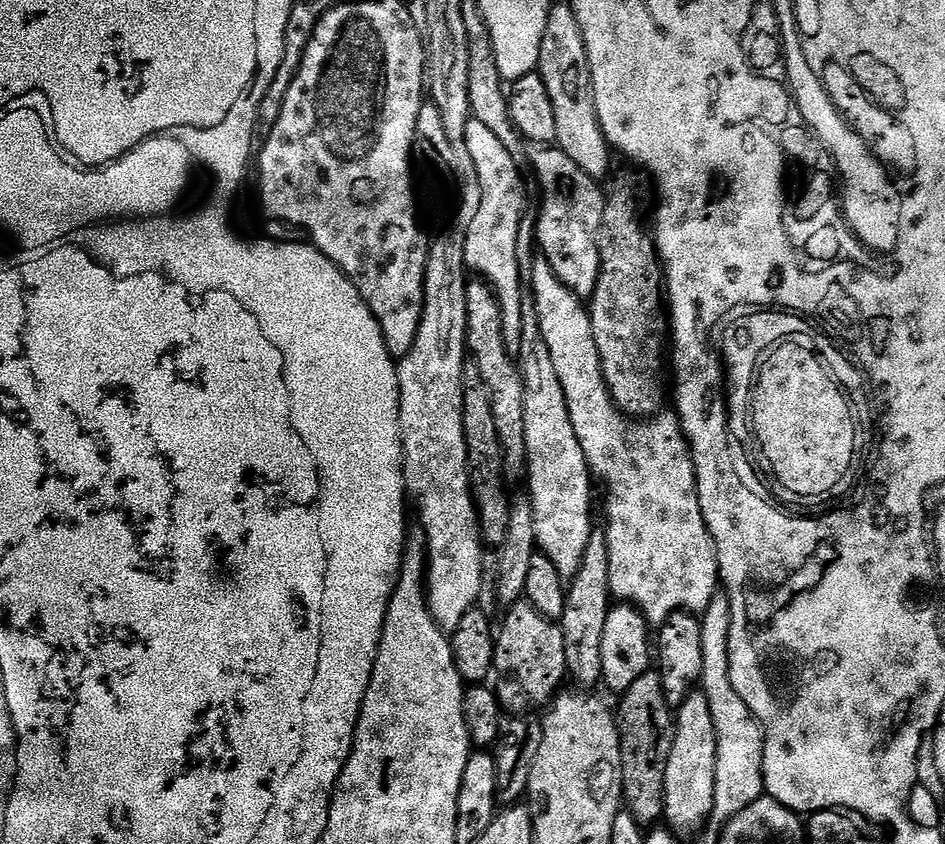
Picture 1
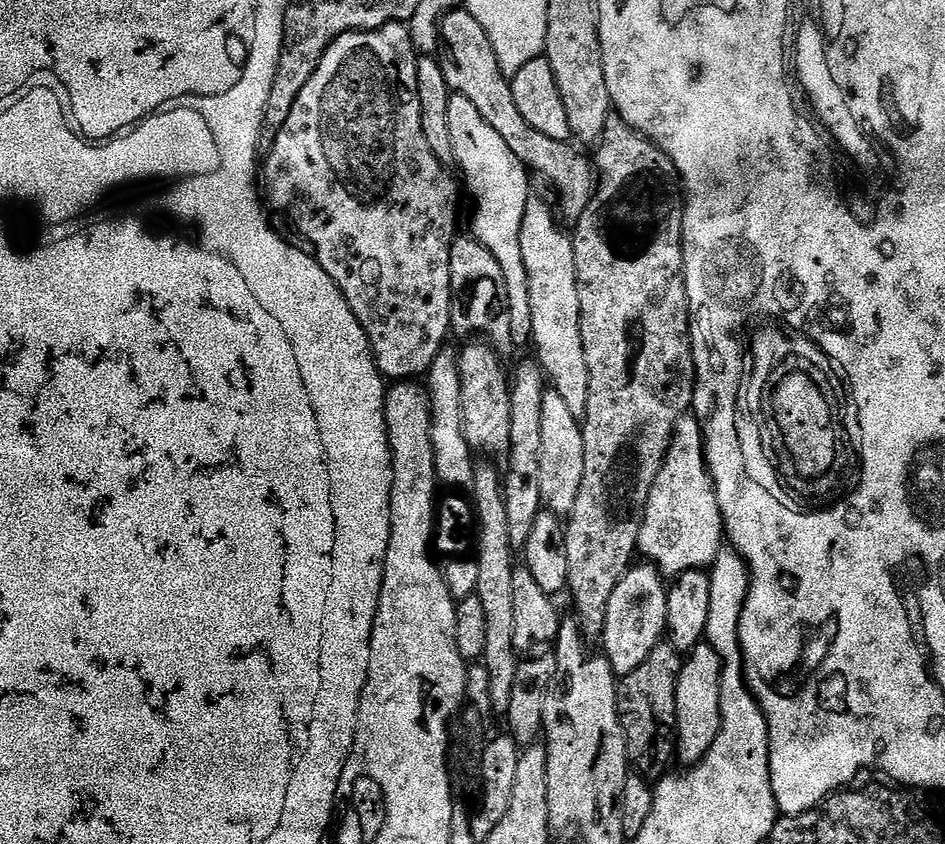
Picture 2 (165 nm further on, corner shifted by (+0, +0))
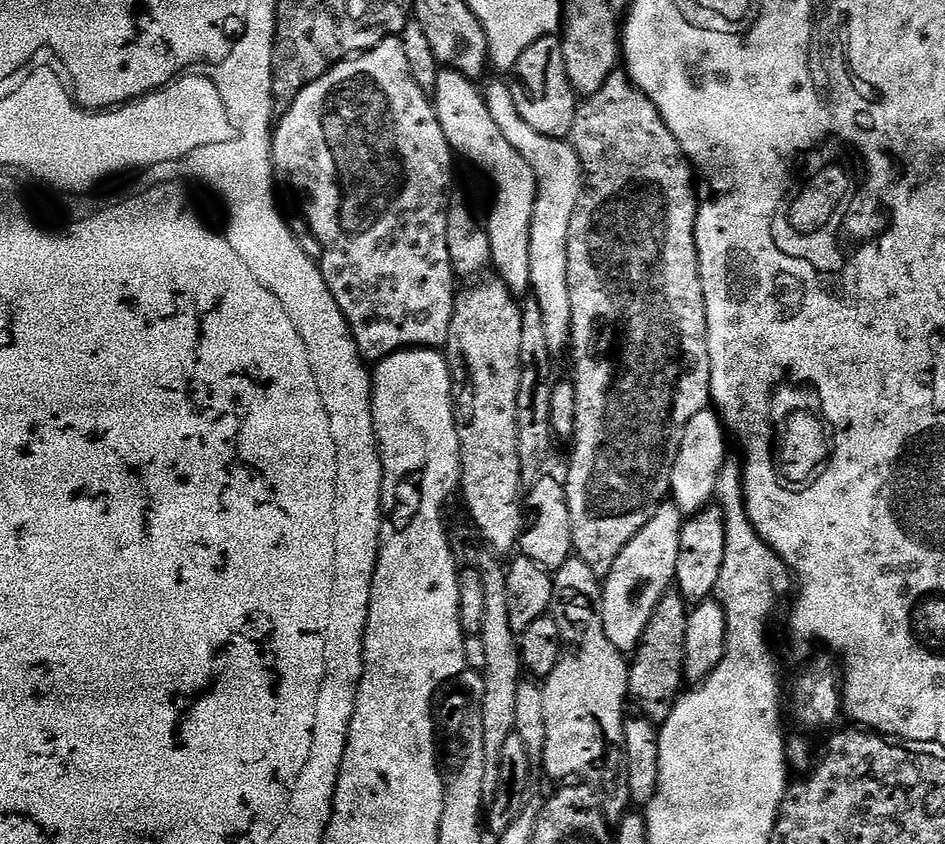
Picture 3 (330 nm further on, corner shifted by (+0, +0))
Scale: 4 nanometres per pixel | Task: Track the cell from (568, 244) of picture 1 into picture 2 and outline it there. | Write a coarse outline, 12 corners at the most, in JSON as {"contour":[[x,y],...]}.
{"contour":[[461,6],[440,17],[438,63],[506,146],[579,220],[594,170],[518,114],[486,30]]}

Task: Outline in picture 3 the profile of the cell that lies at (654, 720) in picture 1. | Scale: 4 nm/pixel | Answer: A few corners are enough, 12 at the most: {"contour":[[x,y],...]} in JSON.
{"contour":[[675,590],[630,660],[635,711],[663,724],[686,684],[689,605]]}

